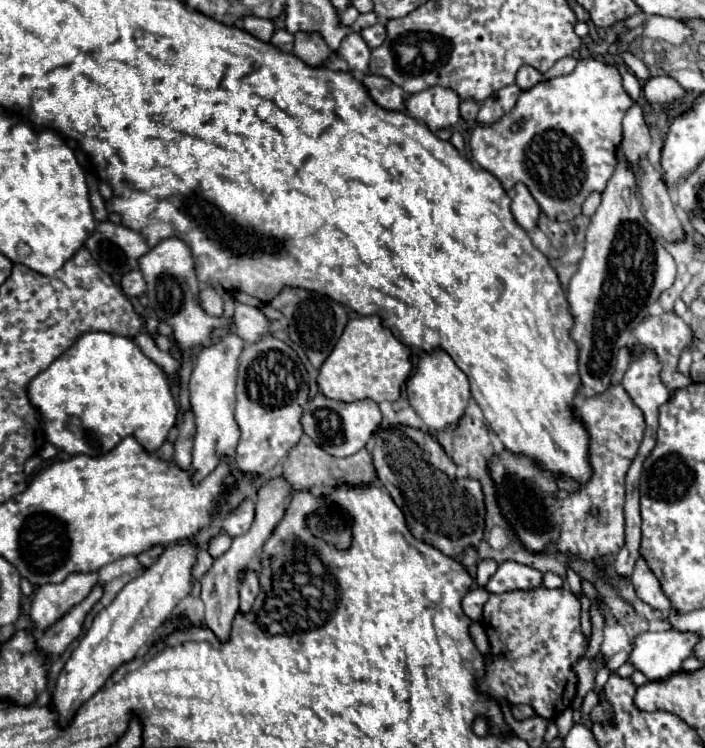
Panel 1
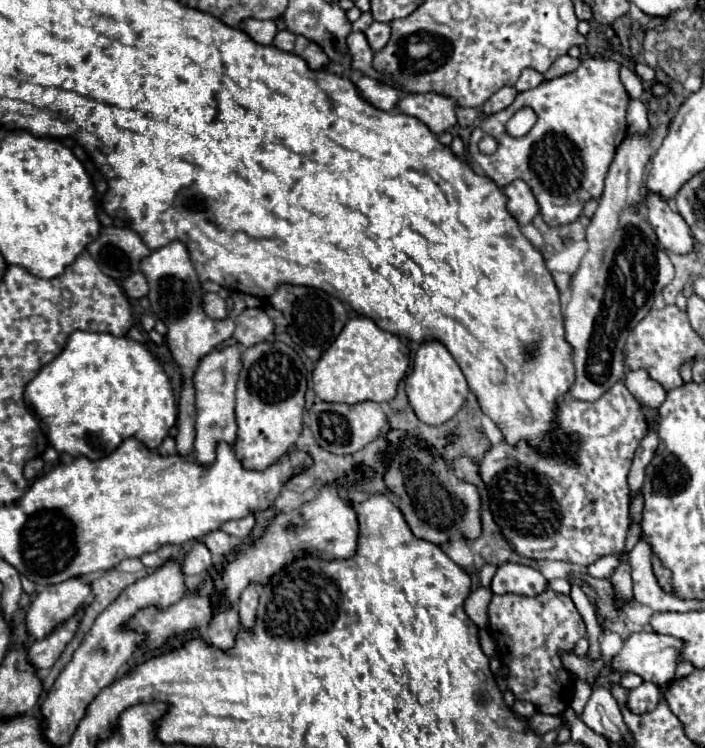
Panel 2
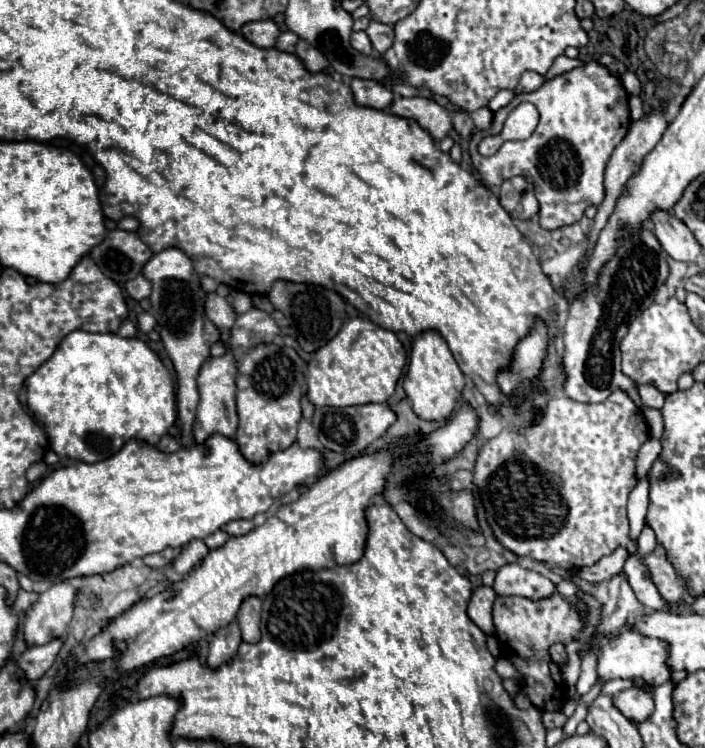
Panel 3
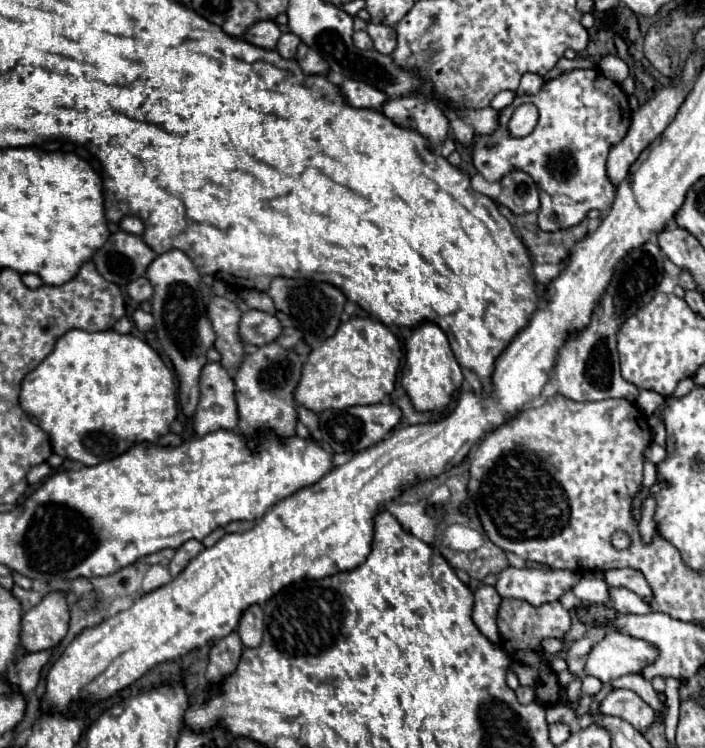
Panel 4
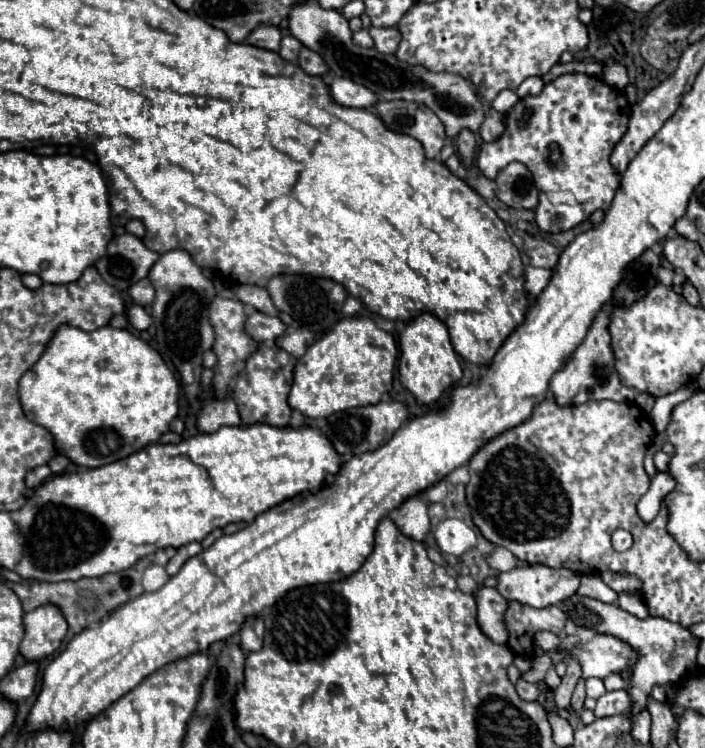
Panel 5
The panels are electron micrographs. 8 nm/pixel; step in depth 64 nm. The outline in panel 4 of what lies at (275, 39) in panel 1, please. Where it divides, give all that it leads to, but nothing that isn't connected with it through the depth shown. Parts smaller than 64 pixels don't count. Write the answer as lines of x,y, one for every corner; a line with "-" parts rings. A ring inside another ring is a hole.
286,32
286,34
280,36
280,40
278,40
278,48
276,48
276,50
280,52
282,58
292,60
292,58
296,56
296,48
298,48
298,44
300,44
300,38
298,38
296,34

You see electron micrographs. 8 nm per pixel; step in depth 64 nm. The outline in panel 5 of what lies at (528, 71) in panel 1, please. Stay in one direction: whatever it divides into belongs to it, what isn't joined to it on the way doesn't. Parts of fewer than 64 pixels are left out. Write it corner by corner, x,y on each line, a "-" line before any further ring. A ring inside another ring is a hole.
530,76
530,78
526,78
526,80
518,86
516,94
518,94
520,98
536,96
536,94
540,94
540,92
542,92
542,88
544,88
544,80
542,80
540,76

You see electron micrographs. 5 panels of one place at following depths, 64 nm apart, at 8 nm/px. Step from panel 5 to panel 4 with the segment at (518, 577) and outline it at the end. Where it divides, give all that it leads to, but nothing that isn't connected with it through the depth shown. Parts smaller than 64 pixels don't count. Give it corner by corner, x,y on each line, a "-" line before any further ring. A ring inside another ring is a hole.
504,568
498,574
496,590
502,598
520,598
532,606
542,606
564,594
564,570

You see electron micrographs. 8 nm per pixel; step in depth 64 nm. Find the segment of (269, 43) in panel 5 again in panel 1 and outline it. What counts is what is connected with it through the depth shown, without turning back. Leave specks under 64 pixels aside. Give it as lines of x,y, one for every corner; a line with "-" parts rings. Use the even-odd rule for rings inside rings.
246,16
238,22
238,26
246,32
250,32
254,38
262,40
262,42
270,42
272,34
274,34
274,24
272,20
264,20
264,18
256,18
256,16

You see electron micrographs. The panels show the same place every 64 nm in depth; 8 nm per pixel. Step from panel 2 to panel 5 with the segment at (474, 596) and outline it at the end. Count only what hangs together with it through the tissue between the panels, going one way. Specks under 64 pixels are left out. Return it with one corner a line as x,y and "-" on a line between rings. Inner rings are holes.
482,586
476,592
476,604
478,604
478,624
482,632
492,642
506,644
508,628
504,622
504,614
508,608
508,600
496,588

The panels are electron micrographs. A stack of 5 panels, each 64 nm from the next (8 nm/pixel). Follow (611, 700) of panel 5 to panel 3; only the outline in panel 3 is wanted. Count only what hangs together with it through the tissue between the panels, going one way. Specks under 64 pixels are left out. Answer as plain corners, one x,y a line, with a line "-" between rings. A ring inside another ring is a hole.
628,688
618,692
612,698
614,708
618,708
626,718
632,722
644,722
654,714
654,700
650,692
644,692
640,688

